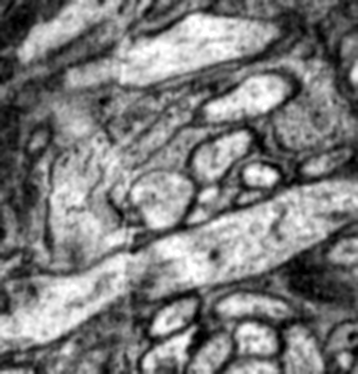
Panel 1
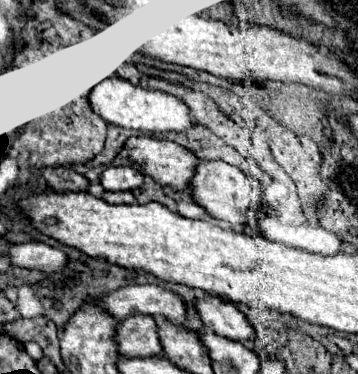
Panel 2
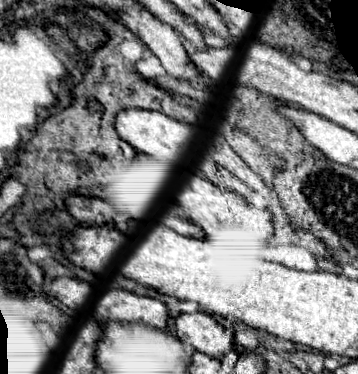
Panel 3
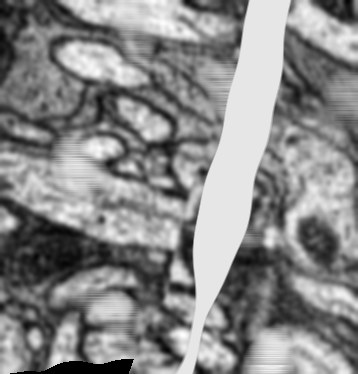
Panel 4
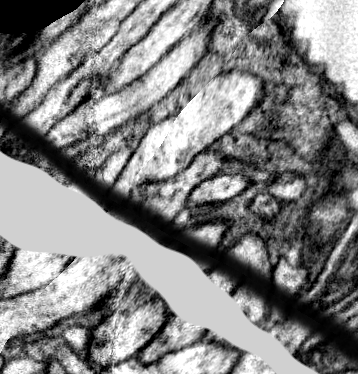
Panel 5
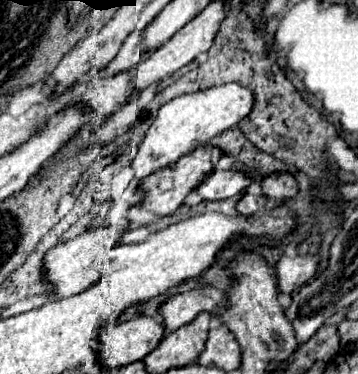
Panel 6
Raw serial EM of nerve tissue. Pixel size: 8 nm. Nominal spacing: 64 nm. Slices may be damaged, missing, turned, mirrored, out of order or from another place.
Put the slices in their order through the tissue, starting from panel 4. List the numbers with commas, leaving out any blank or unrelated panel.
4, 1, 2, 3, 6, 5

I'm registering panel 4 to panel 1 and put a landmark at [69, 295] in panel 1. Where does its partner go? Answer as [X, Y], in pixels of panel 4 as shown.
[337, 294]

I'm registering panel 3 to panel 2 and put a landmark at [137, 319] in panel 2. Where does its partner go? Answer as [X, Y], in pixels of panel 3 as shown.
[110, 330]

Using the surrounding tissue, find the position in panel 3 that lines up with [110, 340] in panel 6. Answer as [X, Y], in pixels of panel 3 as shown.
[229, 335]

